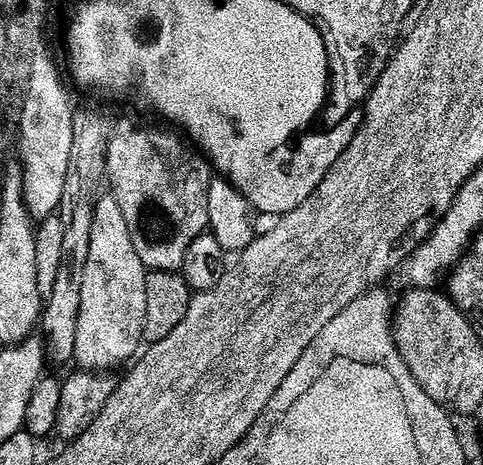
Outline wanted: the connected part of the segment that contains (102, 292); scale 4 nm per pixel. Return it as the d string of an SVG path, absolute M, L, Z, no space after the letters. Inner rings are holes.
M101 194L93 215L89 256L80 275L81 308L78 309L73 360L81 370L104 373L137 356L144 338L147 280L144 262L134 249L116 196Z

